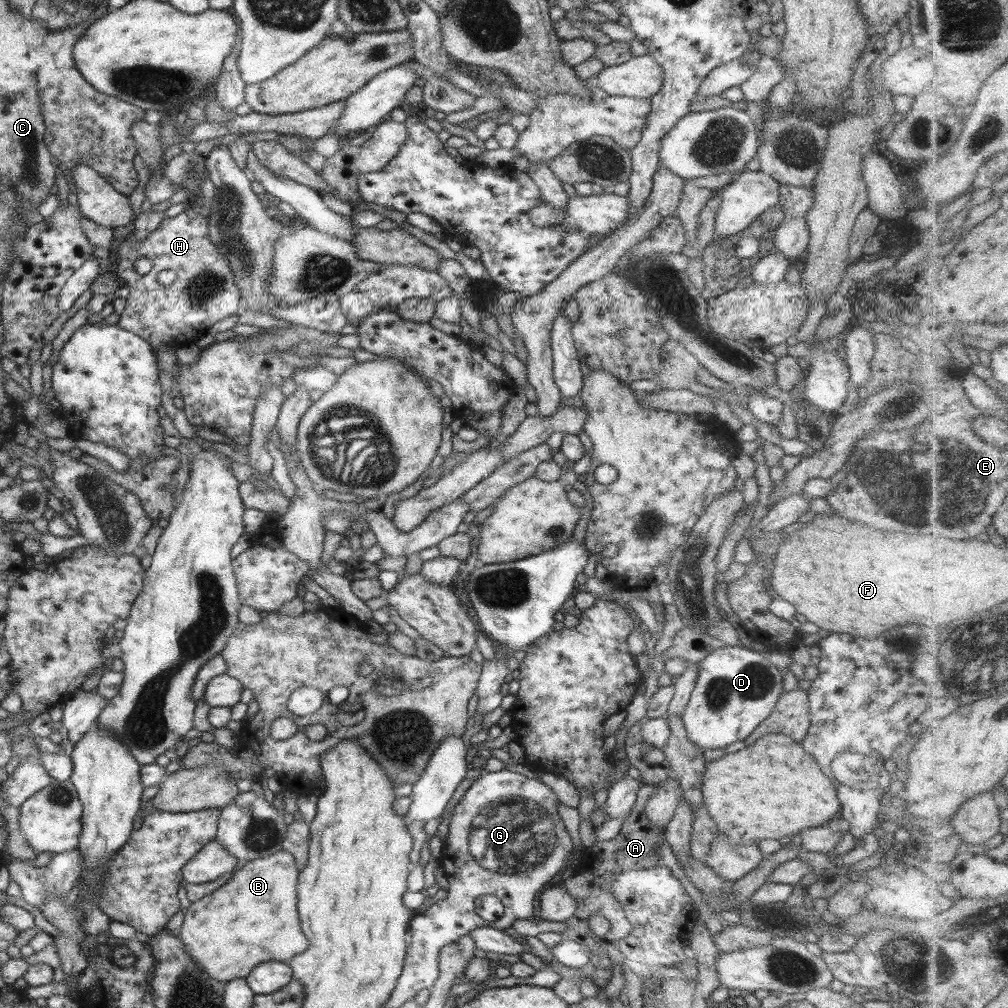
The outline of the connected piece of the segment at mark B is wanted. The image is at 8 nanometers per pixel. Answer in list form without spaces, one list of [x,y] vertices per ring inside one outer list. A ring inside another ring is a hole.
[[[281,849],[271,855],[244,862],[233,872],[232,878],[214,892],[200,900],[185,905],[182,931],[178,935],[185,944],[188,956],[214,980],[228,982],[234,978],[246,978],[262,962],[288,963],[309,947],[309,940],[302,932],[297,911],[297,884],[299,868],[295,858]]]

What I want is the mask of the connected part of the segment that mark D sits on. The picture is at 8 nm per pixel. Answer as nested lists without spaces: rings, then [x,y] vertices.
[[[724,645],[697,665],[696,686],[681,716],[688,740],[704,751],[726,748],[738,740],[746,740],[772,715],[784,692],[780,670],[768,657],[745,646]]]

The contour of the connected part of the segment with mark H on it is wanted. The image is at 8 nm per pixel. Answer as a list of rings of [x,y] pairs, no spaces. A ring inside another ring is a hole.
[[[188,206],[182,214],[166,217],[142,242],[138,242],[132,233],[118,244],[114,276],[120,284],[128,286],[130,294],[117,325],[146,340],[156,356],[157,346],[177,349],[191,345],[213,324],[238,312],[240,291],[228,261],[210,241],[208,224],[207,217]],[[141,257],[152,262],[152,268],[145,276],[135,274],[134,264]],[[163,270],[174,270],[177,275],[177,279],[165,287],[158,283],[158,274]]]

